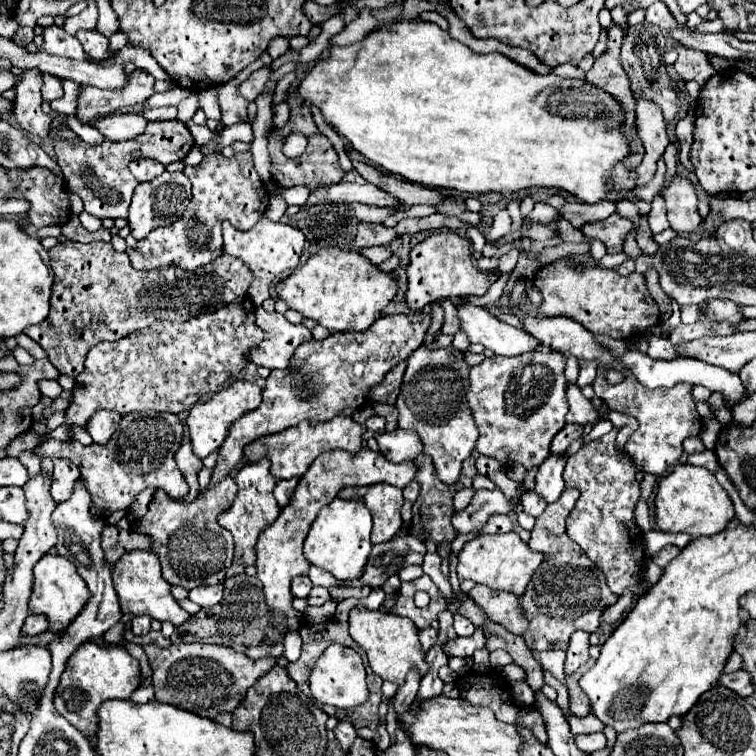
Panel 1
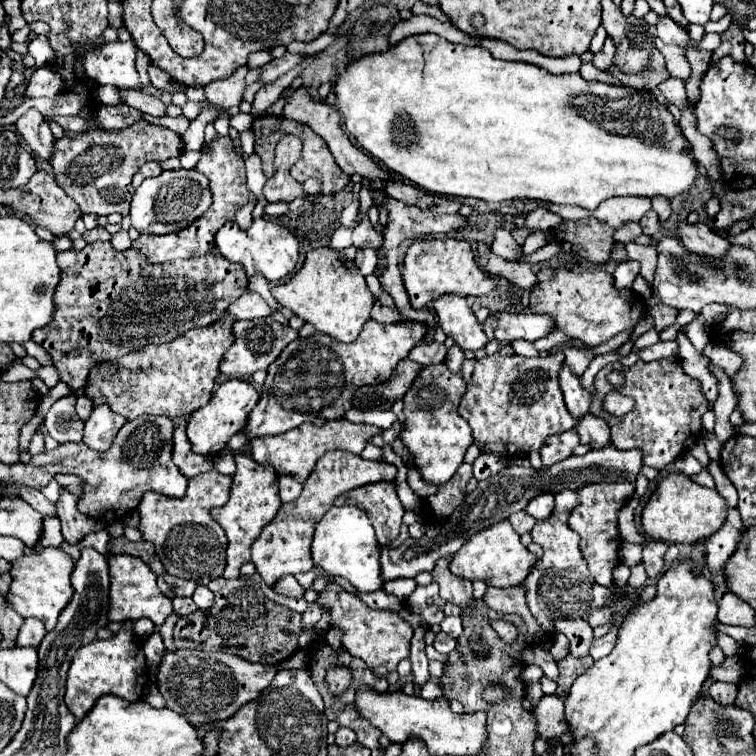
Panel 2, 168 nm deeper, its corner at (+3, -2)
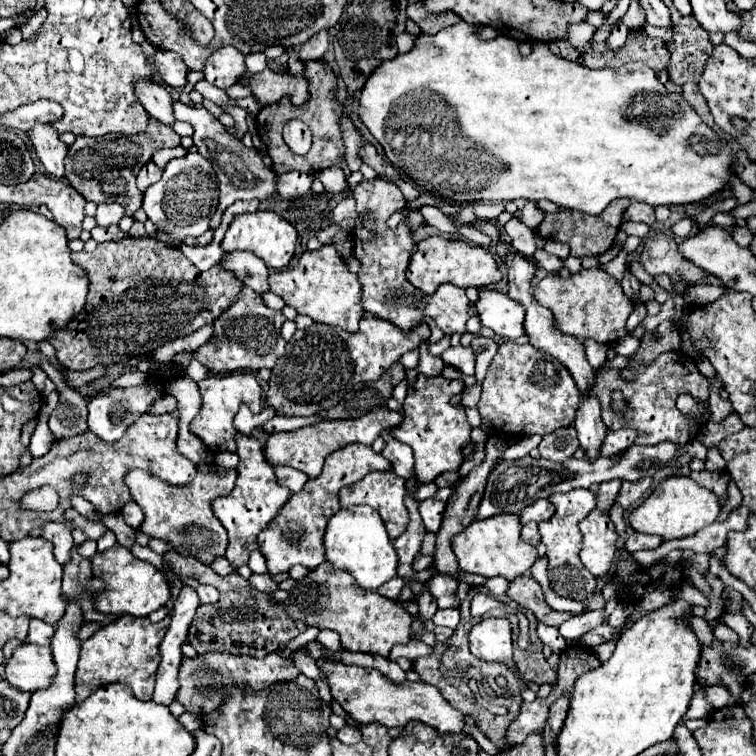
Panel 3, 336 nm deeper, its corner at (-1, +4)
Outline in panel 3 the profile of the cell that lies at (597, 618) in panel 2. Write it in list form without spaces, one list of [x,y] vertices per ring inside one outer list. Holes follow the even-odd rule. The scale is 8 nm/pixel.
[[[587,611],[583,615],[575,615],[571,619],[567,619],[563,625],[559,625],[559,633],[563,635],[563,639],[575,641],[575,637],[583,637],[587,631],[595,629],[597,625],[601,625],[605,617],[605,611]]]

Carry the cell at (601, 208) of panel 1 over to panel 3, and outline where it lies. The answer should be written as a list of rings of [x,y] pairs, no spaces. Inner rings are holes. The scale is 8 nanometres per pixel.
[[[527,201],[523,209],[521,209],[521,205],[519,205],[519,209],[513,213],[513,217],[517,217],[519,221],[523,221],[529,229],[537,229],[537,225],[543,221],[543,211],[539,211],[539,209],[535,207],[535,203]]]

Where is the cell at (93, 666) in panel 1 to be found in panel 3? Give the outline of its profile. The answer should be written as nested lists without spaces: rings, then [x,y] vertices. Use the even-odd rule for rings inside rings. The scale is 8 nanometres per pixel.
[[[123,615],[117,621],[97,629],[87,641],[81,643],[81,657],[75,673],[77,701],[87,699],[97,687],[107,683],[125,683],[133,689],[137,699],[149,701],[153,695],[155,671],[161,661],[159,641],[163,641],[163,633],[167,631],[169,623],[171,615],[167,615],[163,621],[155,625],[147,617]]]

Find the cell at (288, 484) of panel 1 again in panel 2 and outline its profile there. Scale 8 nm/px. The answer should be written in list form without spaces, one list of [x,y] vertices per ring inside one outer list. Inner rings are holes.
[[[283,475],[279,477],[279,497],[281,503],[289,503],[293,499],[297,499],[301,493],[301,483],[295,481],[291,475]]]

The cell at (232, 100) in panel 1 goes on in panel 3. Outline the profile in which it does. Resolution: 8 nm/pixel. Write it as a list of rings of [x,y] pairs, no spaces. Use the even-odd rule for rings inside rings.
[[[235,47],[215,49],[215,53],[211,53],[211,57],[207,59],[207,65],[203,69],[205,79],[219,89],[227,89],[227,87],[235,85],[235,81],[245,71],[247,71],[245,55],[239,53],[239,49],[235,49]]]

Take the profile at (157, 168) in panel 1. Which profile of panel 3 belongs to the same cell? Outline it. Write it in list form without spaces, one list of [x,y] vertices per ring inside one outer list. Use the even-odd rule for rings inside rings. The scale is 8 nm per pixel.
[[[151,161],[151,163],[147,163],[145,167],[139,169],[139,175],[137,175],[137,187],[145,193],[145,189],[147,189],[149,185],[157,183],[159,179],[161,179],[161,169]]]

